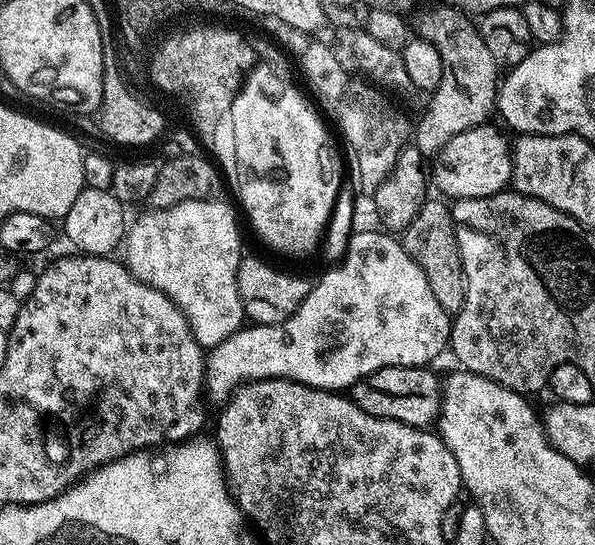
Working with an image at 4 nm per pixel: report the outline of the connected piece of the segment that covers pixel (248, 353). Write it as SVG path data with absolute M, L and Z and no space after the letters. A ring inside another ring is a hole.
M380 229L374 232L351 234L344 258L331 269L333 271L326 272L317 283L313 282L309 286L308 296L304 298L302 305L293 315L286 317L286 321L282 321L278 325L241 326L239 331L226 337L226 341L222 341L217 347L213 347L207 352L202 378L202 387L206 395L208 391L209 397L214 402L224 405L241 387L249 383L257 383L259 379L292 379L295 383L305 383L306 386L316 387L320 391L340 393L351 388L352 384L359 379L363 379L366 375L373 375L375 371L383 367L428 367L443 351L446 351L452 338L453 316L447 308L440 304L438 297L434 297L434 292L430 289L430 281L426 281L426 273L422 273L422 269L410 257L410 253L404 251L403 242L395 234L385 233Z

